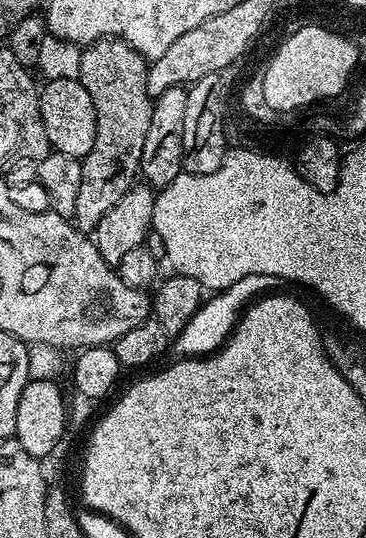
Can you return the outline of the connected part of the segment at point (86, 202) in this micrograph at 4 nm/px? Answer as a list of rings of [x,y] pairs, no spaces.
[[[100,38],[90,46],[80,50],[80,76],[78,81],[86,92],[90,92],[90,101],[94,104],[96,131],[94,148],[82,159],[82,180],[78,183],[78,200],[74,200],[74,212],[70,216],[77,230],[91,232],[96,229],[98,220],[122,198],[138,178],[142,160],[142,144],[146,144],[146,131],[150,128],[153,95],[148,92],[149,63],[130,44],[120,38]]]

